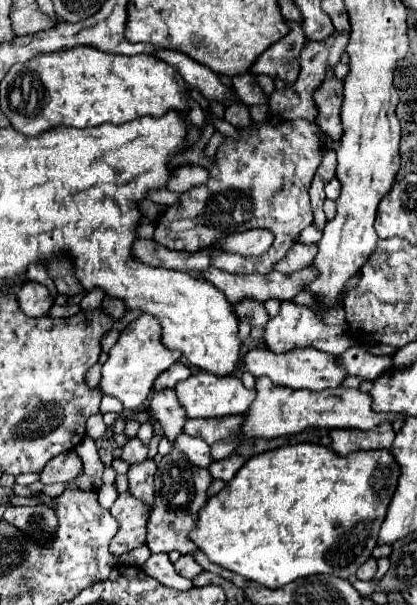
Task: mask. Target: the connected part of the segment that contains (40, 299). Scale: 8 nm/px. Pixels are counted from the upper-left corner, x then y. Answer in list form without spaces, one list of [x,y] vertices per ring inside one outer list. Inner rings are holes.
[[[28,280],[22,286],[22,290],[18,292],[18,304],[20,304],[20,310],[26,316],[40,318],[40,316],[48,314],[50,306],[54,304],[54,298],[52,298],[52,294],[42,284]]]

